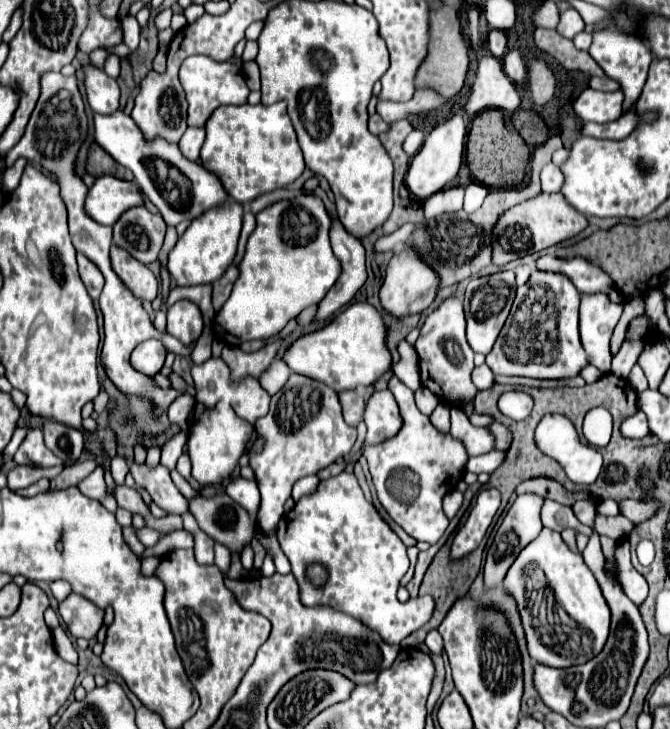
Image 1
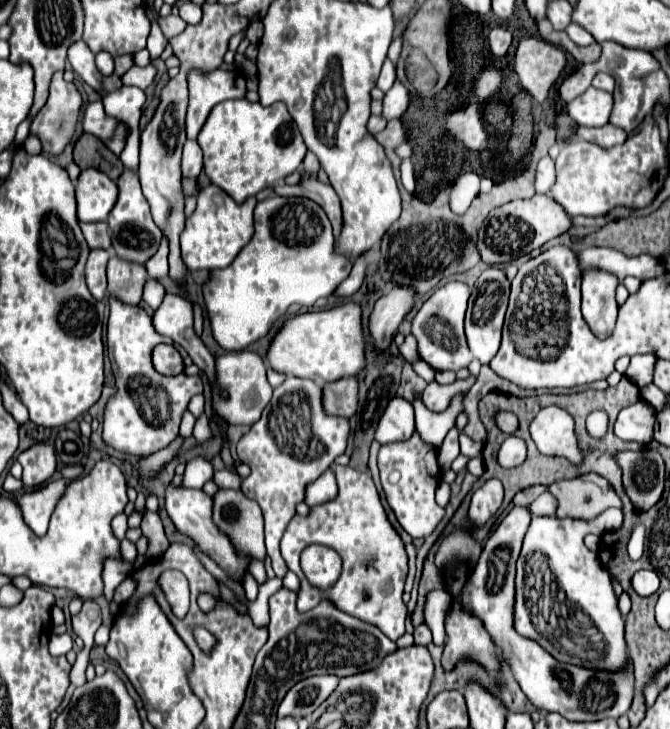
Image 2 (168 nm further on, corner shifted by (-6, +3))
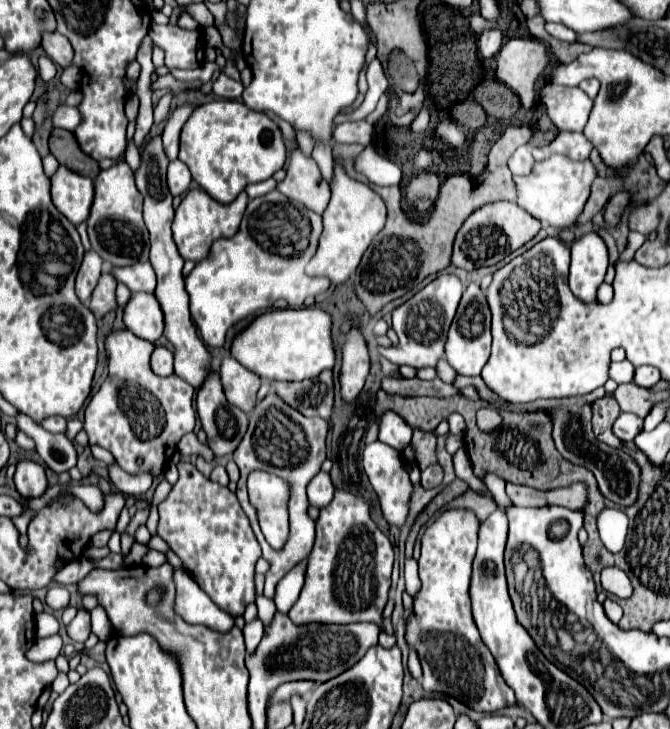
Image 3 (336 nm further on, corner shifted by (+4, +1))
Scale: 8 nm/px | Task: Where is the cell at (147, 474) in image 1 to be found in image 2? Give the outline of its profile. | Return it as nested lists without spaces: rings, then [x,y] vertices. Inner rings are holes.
[[[168,484],[166,486],[166,510],[168,510],[168,516],[172,518],[174,526],[180,532],[190,536],[202,552],[206,552],[212,560],[216,560],[230,574],[230,578],[240,580],[240,576],[246,572],[248,558],[238,558],[230,540],[214,526],[214,522],[212,522],[212,498],[210,496],[206,496],[204,492],[194,492],[194,490],[184,488],[184,486]]]

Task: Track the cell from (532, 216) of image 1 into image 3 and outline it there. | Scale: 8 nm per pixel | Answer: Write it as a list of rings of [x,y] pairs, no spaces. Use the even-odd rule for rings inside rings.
[[[492,202],[486,204],[478,210],[474,210],[458,230],[454,238],[454,248],[452,248],[452,258],[450,264],[464,268],[464,270],[474,270],[480,266],[494,266],[498,264],[510,250],[516,250],[524,246],[530,238],[536,236],[540,230],[540,222],[528,212],[524,212],[518,204],[514,202]]]

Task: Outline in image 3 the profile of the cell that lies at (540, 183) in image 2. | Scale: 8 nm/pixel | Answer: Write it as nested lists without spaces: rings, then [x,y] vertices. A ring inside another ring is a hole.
[[[520,146],[520,148],[512,154],[512,158],[508,160],[508,166],[510,166],[512,174],[518,174],[518,176],[530,174],[532,164],[534,164],[534,158],[532,158],[528,146]]]

